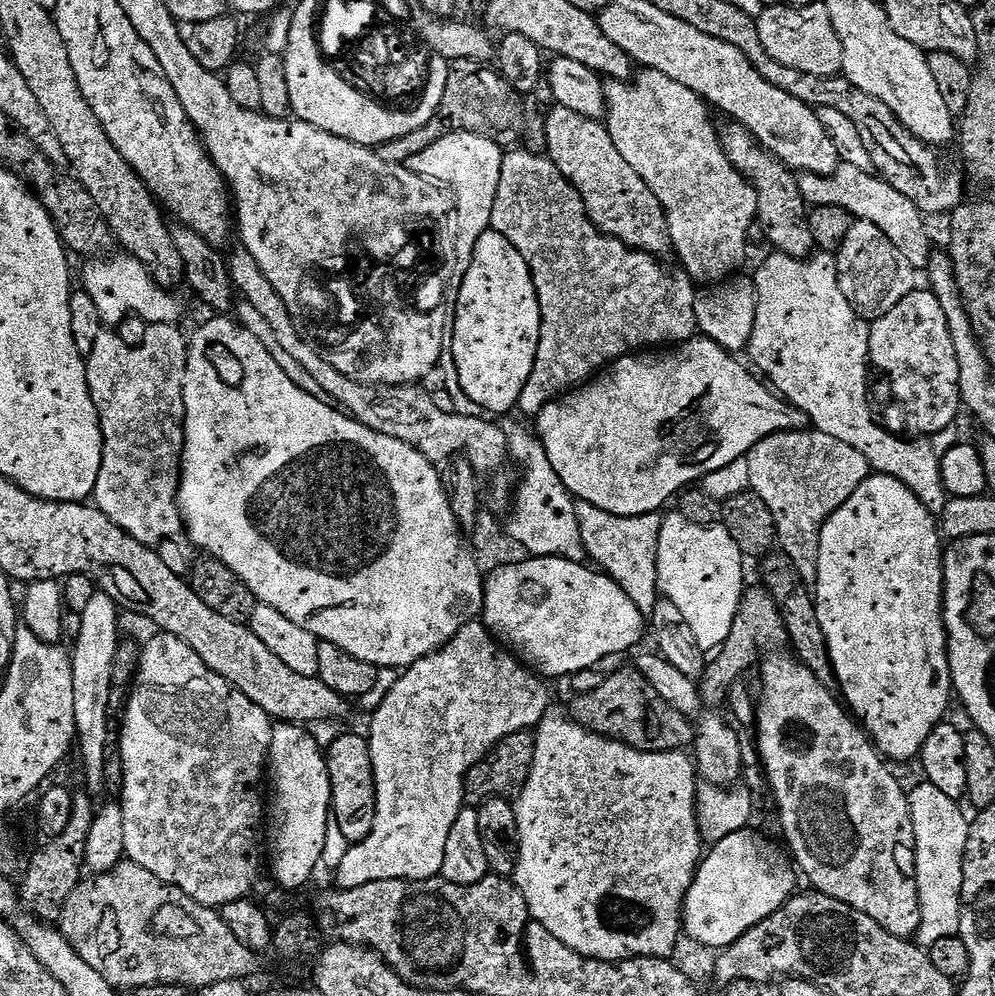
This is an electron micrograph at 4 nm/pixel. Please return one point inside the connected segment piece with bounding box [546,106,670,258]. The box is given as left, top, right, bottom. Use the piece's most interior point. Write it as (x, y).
(617, 201)

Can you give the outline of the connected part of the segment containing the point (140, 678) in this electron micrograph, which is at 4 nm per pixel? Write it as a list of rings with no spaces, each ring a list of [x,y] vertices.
[[[161,632],[154,638],[154,642],[143,645],[140,667],[136,670],[124,706],[124,725],[120,728],[118,754],[124,763],[124,786],[119,803],[124,815],[124,851],[127,859],[150,870],[150,874],[162,878],[162,882],[182,890],[182,894],[208,908],[219,910],[225,904],[251,897],[252,887],[260,876],[260,827],[263,824],[265,827],[266,824],[266,792],[260,787],[263,784],[265,787],[266,784],[266,765],[274,727],[272,717],[266,714],[266,710],[262,710],[262,706],[254,706],[254,702],[250,702],[250,698],[246,698],[246,694],[239,692],[233,684],[226,682],[226,678],[214,674],[214,670],[210,670],[210,666],[206,666],[206,662],[202,662],[202,658],[198,658],[190,646],[186,646],[186,642],[169,632]]]

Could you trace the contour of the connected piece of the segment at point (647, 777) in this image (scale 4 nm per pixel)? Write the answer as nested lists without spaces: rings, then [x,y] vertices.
[[[549,710],[536,725],[534,766],[530,770],[530,778],[526,786],[514,800],[520,835],[520,857],[514,873],[516,888],[522,894],[522,898],[526,898],[526,906],[533,918],[542,926],[546,926],[546,930],[550,930],[550,934],[554,934],[558,942],[570,946],[570,950],[578,954],[595,960],[633,960],[639,956],[671,957],[673,955],[671,952],[676,948],[676,939],[681,939],[682,936],[684,899],[694,882],[696,870],[702,859],[700,827],[696,824],[698,773],[693,757],[683,751],[634,750],[622,742],[607,740],[605,736],[589,732],[587,728],[583,728],[565,713],[564,716],[560,712]]]

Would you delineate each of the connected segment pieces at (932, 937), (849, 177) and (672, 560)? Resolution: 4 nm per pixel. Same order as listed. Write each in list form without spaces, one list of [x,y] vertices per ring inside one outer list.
[[[920,782],[916,789],[908,792],[908,805],[914,822],[916,889],[920,903],[920,925],[914,940],[927,950],[934,942],[955,936],[960,930],[962,870],[970,820],[964,817],[957,801],[946,798],[938,786],[927,782]]]
[[[841,162],[838,170],[829,176],[819,176],[818,174],[803,173],[799,177],[801,197],[805,204],[809,206],[842,206],[856,220],[874,222],[898,250],[902,250],[902,255],[906,257],[906,262],[917,270],[927,269],[930,258],[934,251],[932,236],[928,233],[929,221],[924,213],[910,202],[894,186],[890,186],[876,172],[858,170],[858,166],[850,166]]]
[[[670,514],[664,516],[662,530],[658,538],[658,582],[659,595],[682,610],[684,620],[690,622],[690,630],[698,638],[698,646],[705,650],[718,650],[730,638],[730,626],[738,614],[740,599],[744,597],[744,563],[746,557],[738,550],[738,542],[720,524],[698,526],[685,516]]]

